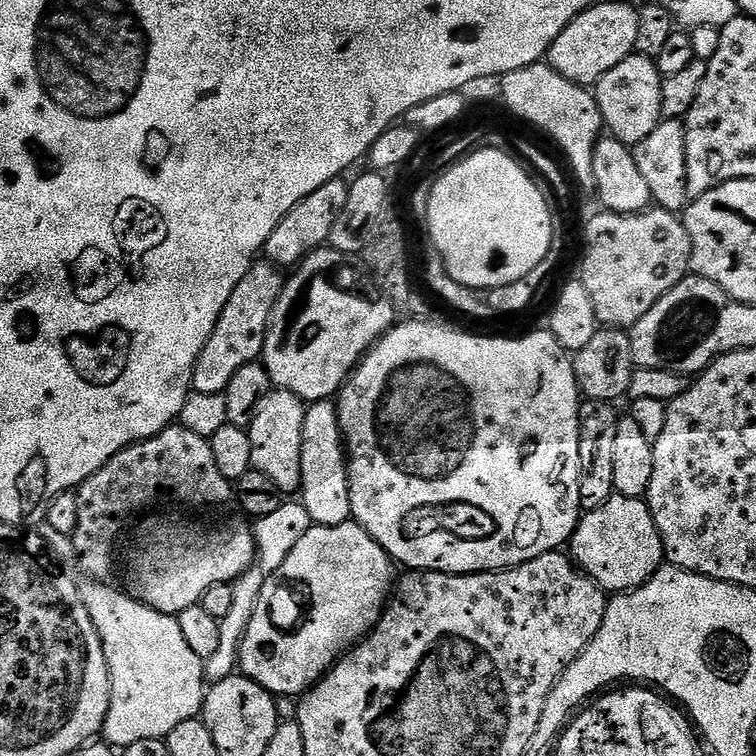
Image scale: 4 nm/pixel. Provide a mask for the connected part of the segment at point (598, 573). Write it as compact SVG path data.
M615 494L598 510L581 515L570 541L570 555L576 567L608 594L642 587L665 563L662 538L658 526L654 526L647 499Z

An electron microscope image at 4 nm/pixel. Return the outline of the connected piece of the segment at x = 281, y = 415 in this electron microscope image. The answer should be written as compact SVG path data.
M273 387L266 398L258 402L252 424L246 429L253 469L266 474L266 478L270 478L270 482L285 494L299 493L302 482L302 422L305 411L305 401L298 399L293 392Z

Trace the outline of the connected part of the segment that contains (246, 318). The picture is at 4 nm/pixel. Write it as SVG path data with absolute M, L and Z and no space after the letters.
M260 258L253 263L252 269L246 274L246 278L242 278L242 282L238 282L238 286L234 286L234 294L230 294L230 302L226 302L226 310L222 310L206 346L202 346L202 350L194 362L194 370L192 371L193 392L222 394L226 390L230 378L234 378L234 374L238 374L238 370L242 370L242 366L255 364L263 357L268 323L272 320L272 311L286 283L286 276L280 272L283 271L277 265L267 259Z

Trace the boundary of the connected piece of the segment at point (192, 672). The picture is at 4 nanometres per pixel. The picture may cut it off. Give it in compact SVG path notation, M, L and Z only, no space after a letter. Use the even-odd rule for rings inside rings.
M286 502L274 510L274 514L266 514L255 521L254 531L256 534L256 563L252 568L232 584L234 590L234 603L230 614L222 618L220 629L222 630L218 651L203 662L190 645L186 637L182 635L182 626L179 619L167 616L150 606L146 606L140 600L129 596L127 591L111 588L111 583L84 578L79 581L80 597L82 606L86 606L86 614L94 622L94 630L98 630L98 638L102 642L102 650L106 654L106 666L110 674L110 710L106 714L106 722L102 733L103 739L113 749L123 750L130 747L134 742L143 740L164 740L179 726L181 722L195 719L203 709L206 683L204 684L204 672L209 676L209 681L215 682L230 678L236 671L240 662L240 643L244 641L246 630L250 626L250 618L254 614L254 606L258 606L258 594L262 594L262 586L282 562L286 562L290 550L298 546L302 534L306 534L314 526L310 514L306 511L303 503Z

